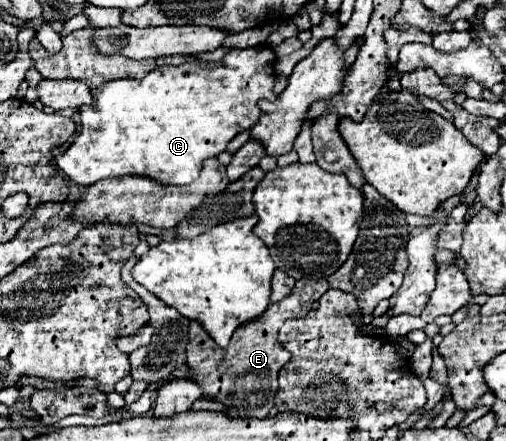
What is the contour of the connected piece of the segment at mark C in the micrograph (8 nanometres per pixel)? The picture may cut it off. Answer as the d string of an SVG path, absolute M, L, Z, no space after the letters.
M255 46L255 48L245 48L245 50L239 50L239 48L233 48L229 50L223 60L219 62L213 62L213 64L207 64L207 66L199 66L199 64L181 64L181 66L163 66L163 68L157 68L153 72L149 72L145 78L139 78L139 80L133 80L133 78L123 78L123 80L111 80L111 82L105 82L101 84L99 88L93 88L91 94L93 94L93 104L91 106L81 106L79 108L79 114L81 114L81 134L75 138L75 142L69 146L69 150L61 156L57 156L57 166L77 184L81 186L91 186L95 184L97 180L105 180L105 178L123 178L123 176L147 176L147 178L153 178L157 184L177 184L177 186L183 186L183 184L189 184L193 182L197 176L199 176L199 170L203 166L203 162L207 158L215 158L219 156L221 152L225 152L227 144L243 130L249 130L257 118L261 116L261 108L257 106L259 100L275 100L277 94L273 92L273 84L275 84L275 52L269 48L269 46Z

